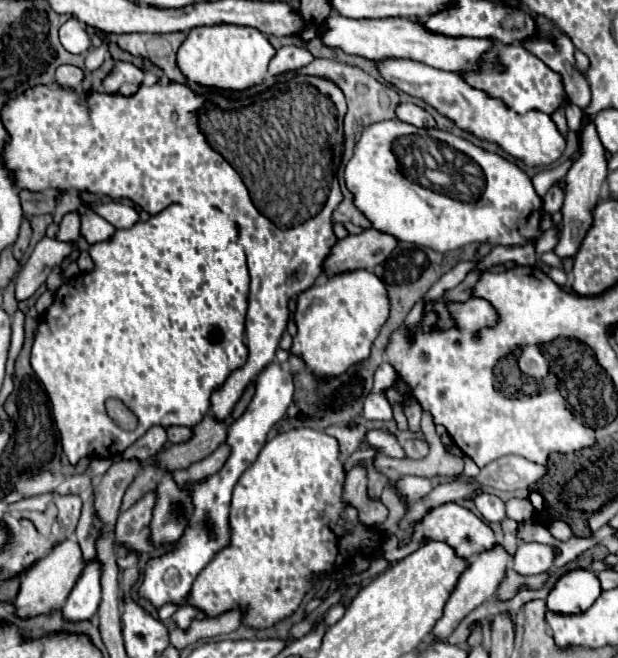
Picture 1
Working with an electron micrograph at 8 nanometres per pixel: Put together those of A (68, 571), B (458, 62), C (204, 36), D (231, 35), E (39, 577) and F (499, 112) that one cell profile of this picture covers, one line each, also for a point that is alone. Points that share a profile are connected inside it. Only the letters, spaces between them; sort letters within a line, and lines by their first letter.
A E
B
C D
F

